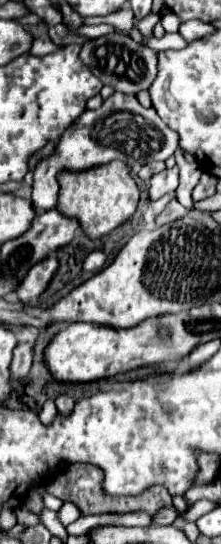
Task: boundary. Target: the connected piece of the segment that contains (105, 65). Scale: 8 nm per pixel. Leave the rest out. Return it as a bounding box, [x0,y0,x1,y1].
[80,32,158,94]

